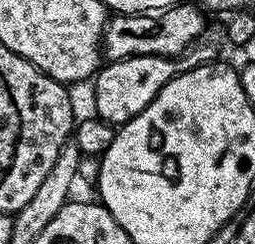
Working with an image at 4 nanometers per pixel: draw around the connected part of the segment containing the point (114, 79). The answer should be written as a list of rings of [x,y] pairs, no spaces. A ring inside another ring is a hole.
[[[128,57],[122,61],[109,61],[102,64],[96,74],[93,85],[93,105],[96,116],[109,121],[115,127],[120,127],[130,121],[139,111],[143,111],[159,95],[159,91],[170,79],[179,72],[178,62],[171,57]],[[97,81],[97,82],[96,82]]]

